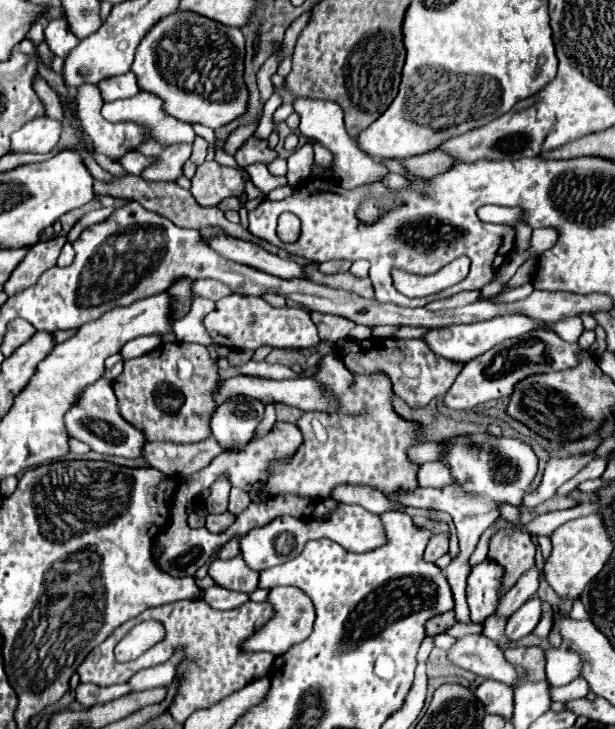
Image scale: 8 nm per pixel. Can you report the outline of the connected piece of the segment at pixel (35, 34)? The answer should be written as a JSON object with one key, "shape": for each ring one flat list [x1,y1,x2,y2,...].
{"shape":[[36,21,31,25,26,37,35,44,34,54,37,54,37,46,44,40,44,27,40,21]]}

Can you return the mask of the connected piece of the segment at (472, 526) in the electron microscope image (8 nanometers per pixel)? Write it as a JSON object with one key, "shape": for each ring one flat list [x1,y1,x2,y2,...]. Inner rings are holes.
{"shape":[[478,433,474,437,460,437,452,439,448,445,448,453,444,463,450,467,452,477,456,481,454,487,444,487,444,489,416,489,414,493,408,493,402,497,392,497,398,503,410,505,410,507,430,507,438,511,446,511,454,519,456,527,456,537,458,537,458,555,450,561,446,567,446,577,448,583,452,585,452,595,454,595,454,613,458,623,472,623,470,621,470,611,466,603,466,577,468,577,468,559,476,549,476,543,480,535,500,517,498,505,508,501,514,507,522,503,524,493,530,489,530,481,534,479,538,471,538,459,534,451,510,437,488,437,486,433]]}

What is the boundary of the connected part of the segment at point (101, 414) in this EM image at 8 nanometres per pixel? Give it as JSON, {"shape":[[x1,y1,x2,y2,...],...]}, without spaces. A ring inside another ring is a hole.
{"shape":[[98,379,96,383,92,383,92,387,86,387,80,393,80,399,68,409,68,415,64,415,64,423,70,437,84,441,86,445,90,445,92,451,104,453,104,455,136,459,140,457,142,445,146,443,144,435,120,417,116,407,116,395,112,391,112,385,106,379]]}

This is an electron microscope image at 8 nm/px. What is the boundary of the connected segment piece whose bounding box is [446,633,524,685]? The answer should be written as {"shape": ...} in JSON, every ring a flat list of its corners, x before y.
{"shape":[[484,633,456,639,456,643,446,653,454,665,486,679,496,679,496,681,512,685,524,675,524,669,512,667,504,659,496,643,488,639]]}

